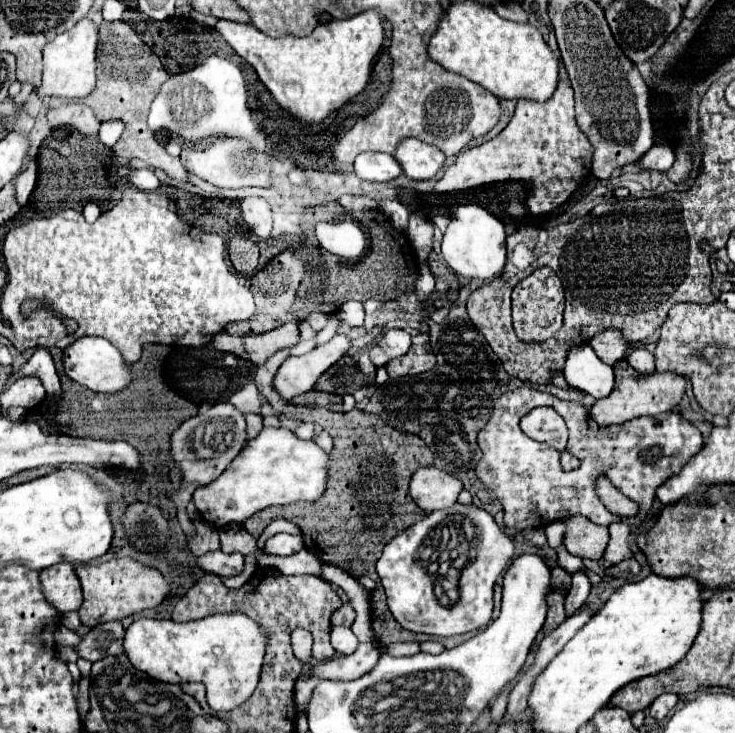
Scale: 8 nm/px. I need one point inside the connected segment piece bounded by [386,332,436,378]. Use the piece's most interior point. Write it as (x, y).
(420, 358)

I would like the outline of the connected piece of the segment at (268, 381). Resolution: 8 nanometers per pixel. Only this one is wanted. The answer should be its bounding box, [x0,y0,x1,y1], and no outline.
[244,348,434,578]

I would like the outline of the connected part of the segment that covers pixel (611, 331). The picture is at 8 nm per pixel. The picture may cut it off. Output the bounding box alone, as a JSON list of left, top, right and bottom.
[590,328,628,364]

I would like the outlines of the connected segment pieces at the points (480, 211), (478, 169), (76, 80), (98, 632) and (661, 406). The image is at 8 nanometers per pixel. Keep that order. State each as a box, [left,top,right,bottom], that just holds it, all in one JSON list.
[[442,204,506,278],[434,82,592,216],[38,18,98,98],[76,622,124,662],[590,364,686,426]]

